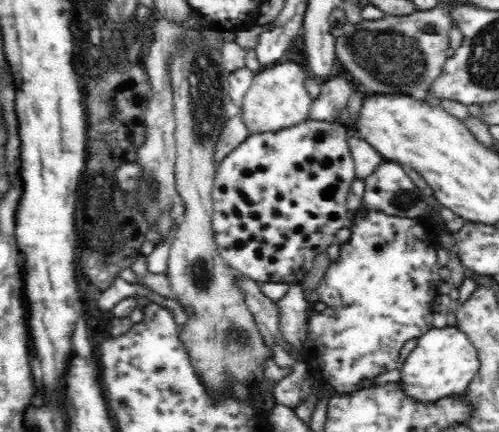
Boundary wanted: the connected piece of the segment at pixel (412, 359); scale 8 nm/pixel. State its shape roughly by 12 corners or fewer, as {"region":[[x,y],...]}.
{"region":[[430,329],[404,359],[413,401],[462,395],[479,368],[468,335]]}

